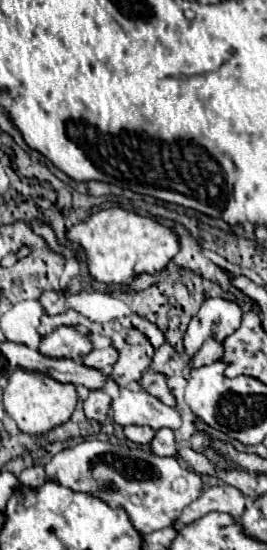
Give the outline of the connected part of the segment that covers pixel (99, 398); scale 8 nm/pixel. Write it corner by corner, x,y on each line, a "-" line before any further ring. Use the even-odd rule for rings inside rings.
93,389
89,393
89,397
83,401
83,409
85,409
87,419
99,421
99,423
105,421
107,413
109,413
109,405
111,405
111,397
99,389

